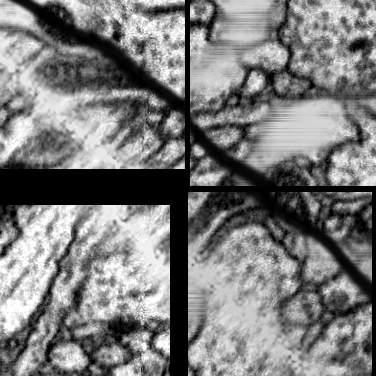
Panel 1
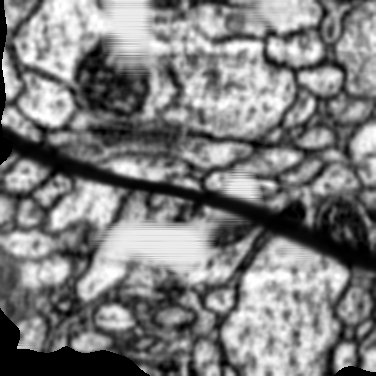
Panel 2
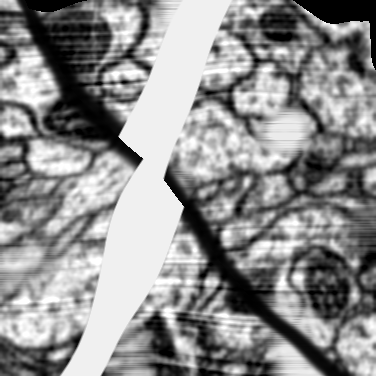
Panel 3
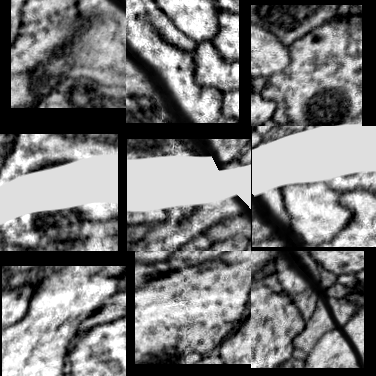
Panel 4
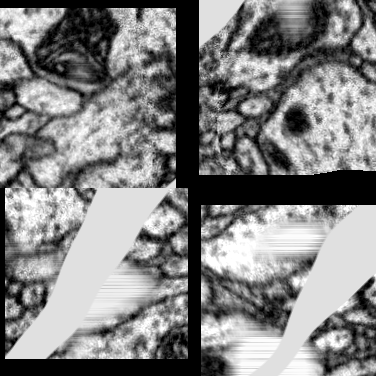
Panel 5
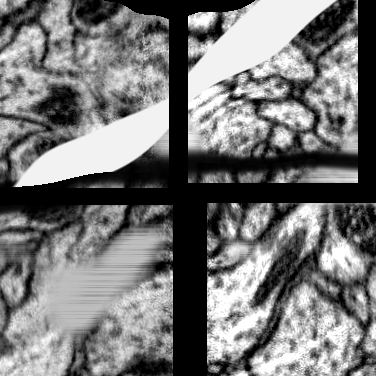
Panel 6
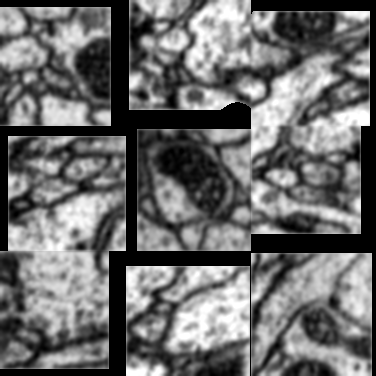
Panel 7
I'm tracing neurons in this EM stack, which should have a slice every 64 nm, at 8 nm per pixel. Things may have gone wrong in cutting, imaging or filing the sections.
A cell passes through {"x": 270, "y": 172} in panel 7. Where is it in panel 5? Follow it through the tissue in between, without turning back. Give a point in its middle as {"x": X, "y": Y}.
{"x": 334, "y": 341}

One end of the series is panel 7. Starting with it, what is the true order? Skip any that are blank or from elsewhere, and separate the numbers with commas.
7, 4, 6, 1, 2, 5, 3

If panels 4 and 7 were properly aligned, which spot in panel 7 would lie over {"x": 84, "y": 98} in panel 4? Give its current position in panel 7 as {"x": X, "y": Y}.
{"x": 321, "y": 331}

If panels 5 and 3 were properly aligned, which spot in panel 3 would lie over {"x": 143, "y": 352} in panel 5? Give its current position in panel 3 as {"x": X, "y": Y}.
{"x": 279, "y": 263}

